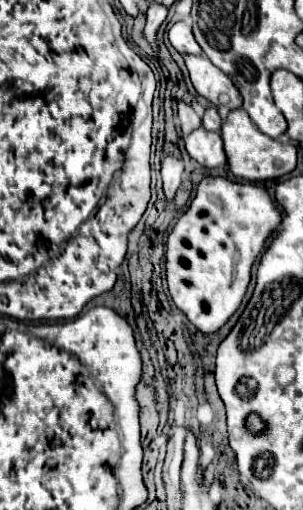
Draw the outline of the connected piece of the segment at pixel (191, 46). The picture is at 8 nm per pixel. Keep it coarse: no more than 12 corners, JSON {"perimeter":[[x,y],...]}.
{"perimeter":[[189,22],[169,28],[169,40],[179,54],[201,54]]}

